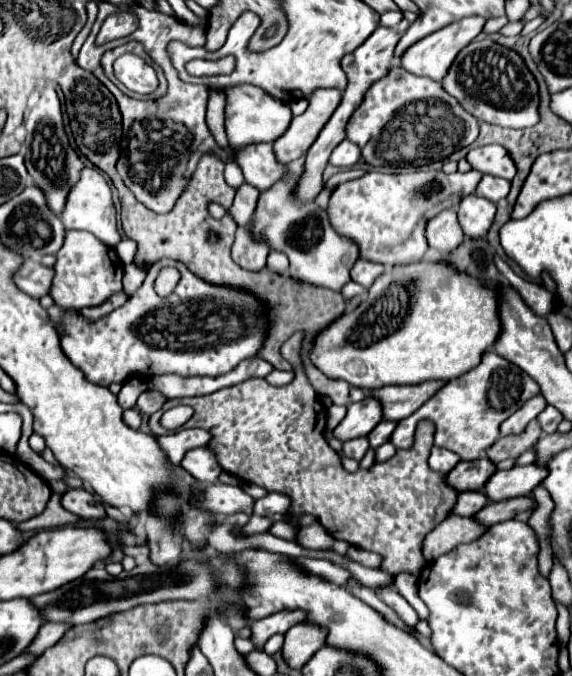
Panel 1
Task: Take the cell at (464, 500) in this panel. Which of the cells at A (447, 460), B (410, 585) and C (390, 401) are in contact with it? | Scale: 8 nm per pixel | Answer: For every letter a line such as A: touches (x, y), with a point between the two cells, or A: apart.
A: apart
B: apart
C: apart

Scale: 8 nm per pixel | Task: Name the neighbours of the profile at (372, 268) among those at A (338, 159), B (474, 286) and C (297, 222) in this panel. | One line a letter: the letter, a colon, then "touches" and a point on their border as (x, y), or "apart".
A: apart
B: touches (376, 278)
C: touches (351, 269)

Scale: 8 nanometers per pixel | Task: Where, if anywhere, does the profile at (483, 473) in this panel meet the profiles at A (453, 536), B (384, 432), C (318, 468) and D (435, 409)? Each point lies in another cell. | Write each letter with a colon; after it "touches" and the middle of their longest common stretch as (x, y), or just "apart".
A: apart
B: apart
C: touches (450, 484)
D: touches (472, 460)

